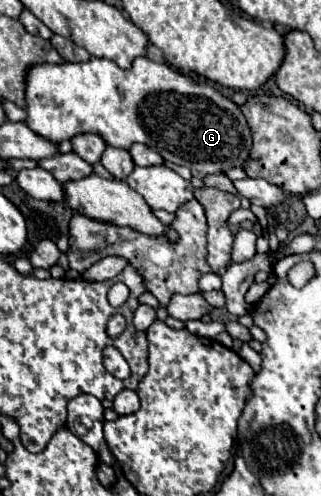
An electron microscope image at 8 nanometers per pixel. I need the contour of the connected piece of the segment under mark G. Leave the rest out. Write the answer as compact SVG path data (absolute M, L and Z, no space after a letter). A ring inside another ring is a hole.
M145 56L135 58L129 70L119 68L113 60L93 58L83 64L39 64L27 72L27 120L25 124L39 136L51 142L63 142L77 134L99 134L109 146L129 150L133 144L145 144L159 152L165 162L187 166L195 178L223 174L231 168L241 168L249 158L253 138L241 108L225 98L211 84L191 78L169 64L153 62Z

